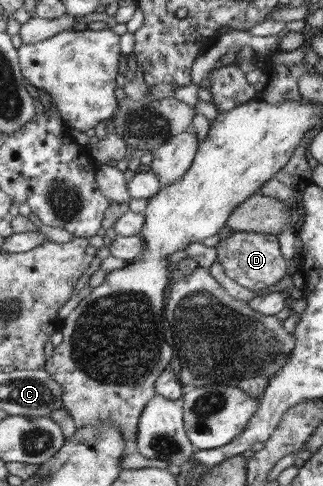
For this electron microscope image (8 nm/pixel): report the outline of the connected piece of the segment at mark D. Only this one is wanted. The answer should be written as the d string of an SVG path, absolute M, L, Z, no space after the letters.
M232 232L228 238L221 239L215 248L218 252L218 261L222 264L224 271L236 283L255 292L277 284L290 268L281 254L275 234Z

